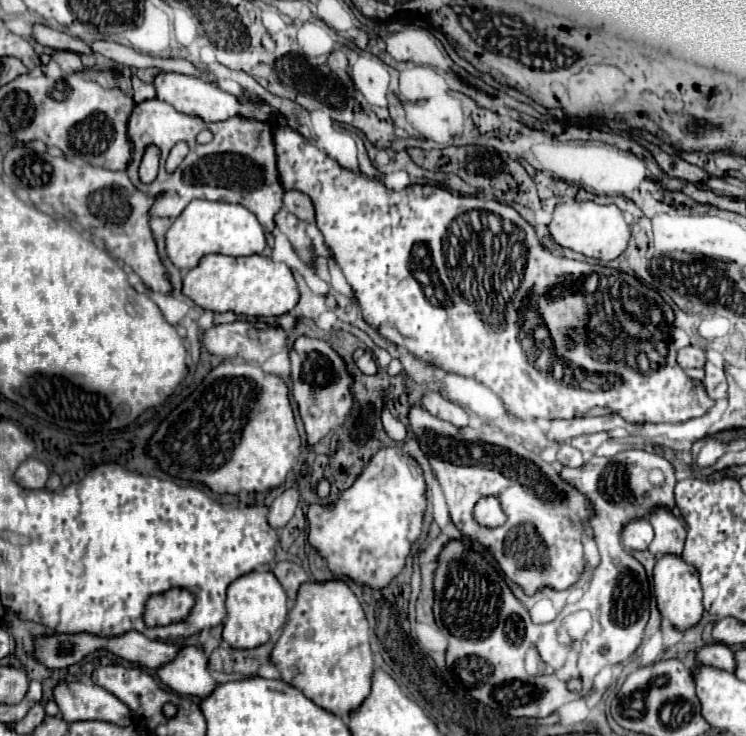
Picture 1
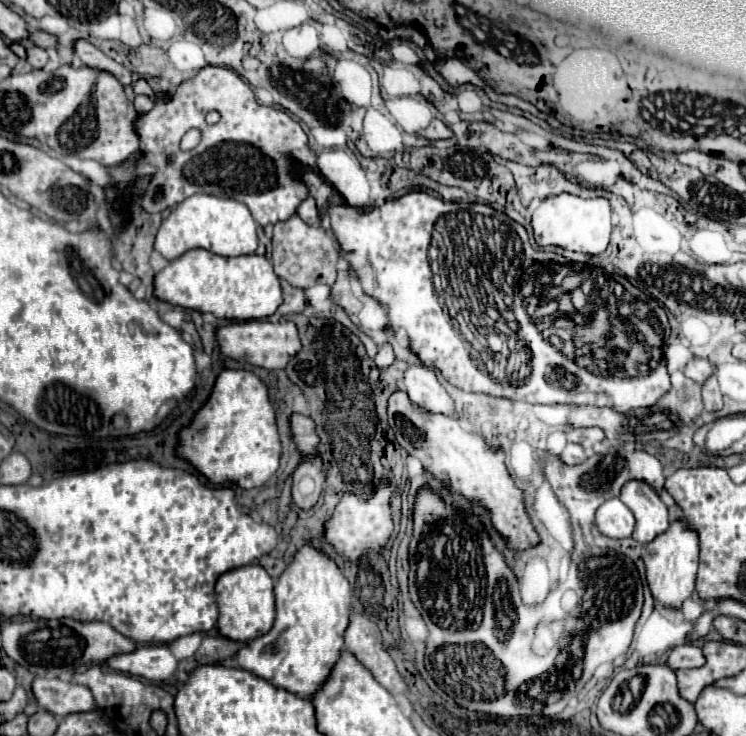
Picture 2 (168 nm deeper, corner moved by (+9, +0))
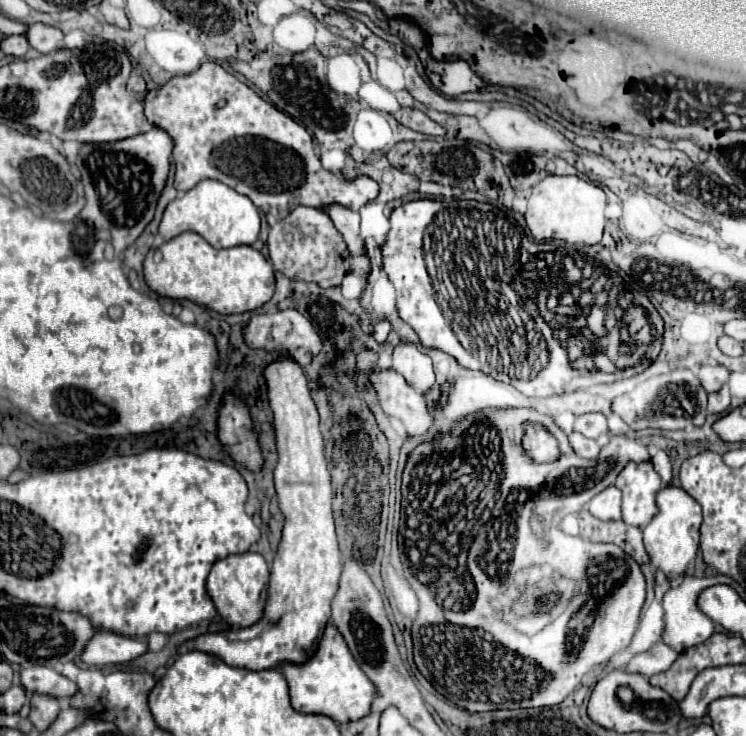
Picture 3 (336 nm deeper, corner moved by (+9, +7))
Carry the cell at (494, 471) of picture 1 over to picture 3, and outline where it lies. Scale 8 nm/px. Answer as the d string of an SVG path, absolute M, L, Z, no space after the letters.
M373 370L369 374L369 382L377 392L383 412L391 418L401 420L409 436L423 434L431 428L433 416L427 410L425 396L409 388L405 378L395 370Z

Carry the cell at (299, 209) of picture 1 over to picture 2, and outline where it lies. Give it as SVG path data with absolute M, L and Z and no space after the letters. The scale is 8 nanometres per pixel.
M313 197L301 201L301 207L297 207L297 215L299 215L305 223L309 223L311 227L319 227L319 225L321 225L321 215L319 215L319 211L317 211L317 207L315 207L315 199L313 199Z

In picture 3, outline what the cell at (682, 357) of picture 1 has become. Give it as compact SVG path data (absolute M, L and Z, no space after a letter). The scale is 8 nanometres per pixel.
M703 366L699 372L699 380L707 392L719 392L729 380L729 370L723 366Z

